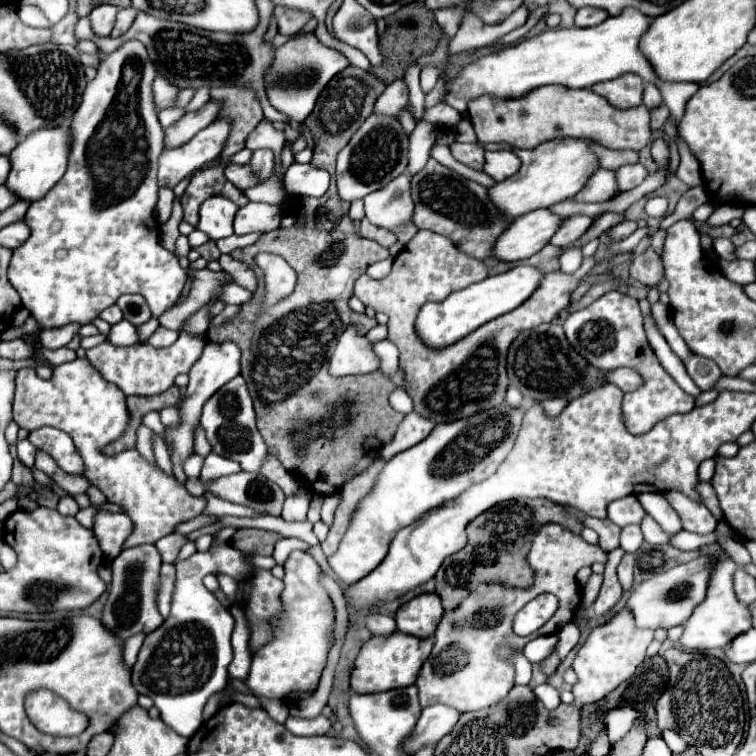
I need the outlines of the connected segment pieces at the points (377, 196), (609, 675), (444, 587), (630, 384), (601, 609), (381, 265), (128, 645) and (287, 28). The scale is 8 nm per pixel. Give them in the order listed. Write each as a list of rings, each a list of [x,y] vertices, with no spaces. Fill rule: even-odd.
[[[399,175],[375,193],[369,193],[365,201],[365,217],[387,231],[395,231],[401,225],[413,223],[413,201],[409,193],[409,175]]]
[[[627,609],[619,611],[617,615],[607,619],[603,625],[595,627],[589,633],[587,641],[577,651],[575,661],[571,665],[573,671],[577,673],[577,683],[573,685],[575,705],[583,707],[583,705],[597,703],[605,695],[609,695],[613,689],[617,689],[621,683],[625,683],[645,659],[645,649],[651,641],[653,641],[653,631],[635,627],[635,621],[631,613],[627,613]]]
[[[517,499],[503,501],[475,517],[467,525],[467,547],[457,555],[447,557],[435,575],[435,585],[441,591],[441,603],[445,611],[459,607],[465,597],[481,583],[499,583],[503,587],[527,589],[533,585],[533,571],[527,563],[527,553],[535,533],[549,521],[569,527],[573,533],[581,533],[581,523],[565,515],[561,507],[549,499]]]
[[[619,367],[607,375],[609,383],[615,383],[623,391],[635,391],[643,385],[643,377],[631,367]]]
[[[615,549],[607,555],[607,563],[605,563],[605,579],[603,579],[603,585],[601,585],[601,591],[593,603],[593,615],[605,615],[621,597],[623,589],[621,589],[621,583],[619,583],[619,577],[617,577],[617,565],[623,557],[623,549]]]
[[[389,259],[377,261],[377,263],[373,263],[373,265],[367,267],[367,275],[373,277],[373,279],[381,279],[381,277],[389,275],[389,271],[391,271],[391,261]]]
[[[139,633],[139,635],[135,635],[135,637],[131,637],[123,643],[123,663],[129,669],[135,665],[135,659],[137,659],[137,653],[139,653],[139,647],[141,647],[143,639],[145,639],[145,633]]]
[[[275,7],[275,19],[277,19],[279,33],[297,35],[299,29],[311,19],[311,15],[309,13],[299,13],[299,11],[293,11],[293,9]]]

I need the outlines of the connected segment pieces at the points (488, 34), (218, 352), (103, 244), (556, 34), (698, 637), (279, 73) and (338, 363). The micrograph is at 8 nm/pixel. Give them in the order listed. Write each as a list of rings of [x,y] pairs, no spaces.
[[[527,5],[517,7],[505,21],[501,21],[497,25],[487,25],[475,13],[467,11],[463,15],[463,21],[461,21],[457,35],[449,43],[449,51],[451,53],[463,53],[463,51],[479,49],[479,47],[489,47],[495,41],[499,41],[501,37],[505,37],[507,33],[511,33],[513,29],[525,25],[527,17],[529,17]]]
[[[207,343],[203,355],[189,371],[189,387],[179,411],[185,419],[197,421],[205,401],[219,391],[225,383],[239,375],[239,349],[235,343]]]
[[[127,41],[115,53],[105,55],[101,59],[101,65],[97,69],[97,77],[87,83],[87,89],[83,93],[83,103],[79,105],[77,113],[73,115],[71,149],[69,149],[71,153],[69,153],[67,171],[61,177],[59,185],[55,185],[55,189],[51,189],[51,193],[47,193],[47,197],[43,197],[43,201],[35,201],[27,209],[27,215],[25,215],[23,221],[31,229],[31,235],[29,235],[29,239],[21,247],[13,249],[13,257],[11,257],[7,275],[9,275],[9,283],[21,295],[23,307],[27,307],[31,311],[31,315],[35,317],[35,321],[37,321],[41,331],[43,329],[63,327],[63,325],[69,325],[69,323],[79,323],[79,325],[91,323],[93,319],[99,317],[99,313],[103,309],[111,307],[125,293],[139,293],[139,295],[143,295],[147,299],[147,303],[149,303],[153,317],[159,317],[177,301],[177,297],[179,297],[183,285],[185,285],[187,271],[183,271],[179,261],[177,261],[177,257],[159,243],[159,223],[153,217],[155,203],[157,203],[157,191],[159,191],[159,185],[157,185],[157,157],[163,151],[163,127],[161,127],[161,123],[157,119],[157,107],[155,107],[155,101],[153,101],[153,81],[155,81],[155,77],[157,77],[155,67],[153,67],[153,63],[151,63],[143,43],[139,43],[139,41]]]
[[[625,9],[621,15],[609,17],[597,27],[553,27],[515,45],[493,49],[491,53],[459,67],[457,75],[449,81],[443,103],[455,107],[459,113],[467,113],[469,101],[481,95],[519,99],[541,85],[567,85],[571,89],[587,89],[595,83],[615,79],[623,73],[637,73],[645,81],[651,81],[659,87],[665,105],[671,109],[671,117],[679,123],[687,99],[695,95],[701,85],[663,83],[655,77],[651,65],[639,51],[639,39],[649,23],[651,19],[637,9]]]
[[[719,543],[703,545],[699,549],[699,553],[703,557],[711,559],[713,571],[711,571],[711,577],[709,577],[709,587],[707,587],[705,599],[695,607],[693,615],[683,623],[683,635],[677,641],[679,649],[683,649],[687,653],[715,649],[715,647],[725,647],[737,635],[741,635],[741,633],[745,633],[745,631],[751,629],[751,613],[749,613],[749,609],[745,605],[741,605],[737,601],[735,591],[733,591],[731,577],[733,577],[733,571],[737,569],[737,565],[733,563],[733,559],[727,555],[727,551]]]
[[[299,33],[297,37],[289,39],[285,45],[275,49],[275,61],[269,73],[265,75],[269,103],[277,111],[293,117],[295,121],[305,121],[305,117],[313,111],[319,93],[347,65],[349,59],[343,53],[321,45],[313,33]]]
[[[347,327],[347,331],[339,337],[337,347],[331,355],[329,361],[329,369],[335,377],[341,375],[363,375],[363,373],[371,373],[375,371],[379,365],[375,353],[373,353],[373,345],[357,335],[355,327]]]

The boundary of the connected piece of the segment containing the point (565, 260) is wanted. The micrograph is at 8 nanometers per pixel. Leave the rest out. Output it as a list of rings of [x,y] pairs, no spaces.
[[[571,249],[571,253],[563,253],[559,257],[559,263],[561,263],[561,267],[559,267],[561,273],[569,273],[569,275],[575,273],[581,267],[581,263],[583,263],[581,249]]]

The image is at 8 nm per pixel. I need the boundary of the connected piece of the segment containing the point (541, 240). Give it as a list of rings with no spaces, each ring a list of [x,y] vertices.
[[[537,209],[517,217],[491,247],[495,261],[523,261],[543,249],[559,227],[559,217],[549,209]]]

